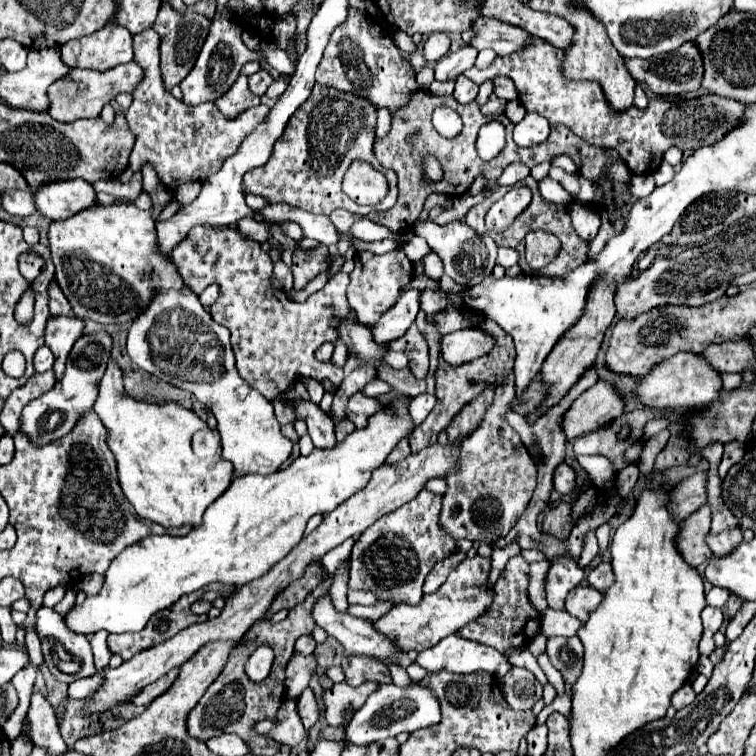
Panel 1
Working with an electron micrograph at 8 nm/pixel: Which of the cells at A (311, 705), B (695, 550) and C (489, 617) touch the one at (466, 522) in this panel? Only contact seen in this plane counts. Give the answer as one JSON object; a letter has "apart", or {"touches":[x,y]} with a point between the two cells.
{"A":"apart","B":"apart","C":"apart"}

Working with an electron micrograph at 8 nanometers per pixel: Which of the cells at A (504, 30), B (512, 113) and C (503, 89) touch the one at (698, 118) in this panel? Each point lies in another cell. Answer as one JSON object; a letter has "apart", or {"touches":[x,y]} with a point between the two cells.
{"A":{"touches":[516,50]},"B":{"touches":[522,103]},"C":{"touches":[510,80]}}

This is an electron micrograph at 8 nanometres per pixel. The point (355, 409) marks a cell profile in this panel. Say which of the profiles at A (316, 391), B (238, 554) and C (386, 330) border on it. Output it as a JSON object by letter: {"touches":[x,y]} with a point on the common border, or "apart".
{"A":"apart","B":{"touches":[369,418]},"C":"apart"}

